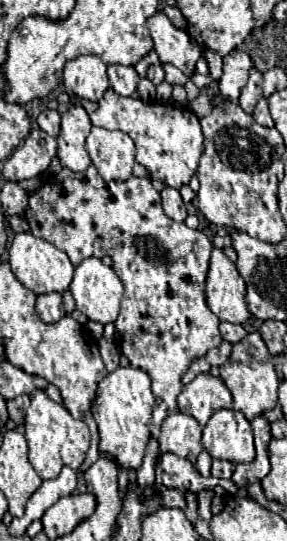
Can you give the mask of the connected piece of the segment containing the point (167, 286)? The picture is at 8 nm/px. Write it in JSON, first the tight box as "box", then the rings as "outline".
{"box":[25,166,223,436],"outline":[[[95,166],[83,172],[73,172],[63,168],[51,182],[45,182],[37,192],[29,194],[29,206],[25,210],[25,220],[29,232],[37,238],[51,242],[55,248],[63,250],[73,266],[81,260],[95,256],[111,256],[113,270],[125,286],[121,312],[115,320],[115,328],[121,336],[121,352],[129,358],[129,364],[143,368],[151,378],[151,390],[161,402],[153,410],[151,434],[159,436],[159,426],[163,418],[177,412],[177,396],[183,390],[181,378],[193,360],[203,358],[211,348],[217,348],[223,338],[219,334],[219,318],[205,304],[205,276],[209,268],[209,256],[213,250],[211,240],[185,224],[173,222],[165,216],[161,208],[161,196],[151,186],[149,178],[131,176],[125,182],[107,184]]]}

